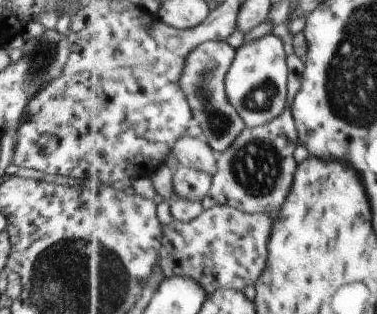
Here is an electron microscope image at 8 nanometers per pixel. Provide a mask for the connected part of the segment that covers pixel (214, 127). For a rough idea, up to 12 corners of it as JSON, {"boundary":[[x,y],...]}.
{"boundary":[[210,40],[189,56],[181,87],[219,155],[247,129],[230,102],[237,51]]}

